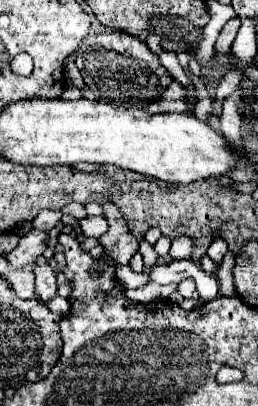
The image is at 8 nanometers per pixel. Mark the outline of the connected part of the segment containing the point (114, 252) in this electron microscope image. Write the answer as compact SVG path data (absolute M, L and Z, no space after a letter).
M111 203L103 205L103 209L105 209L105 219L109 223L109 231L99 237L99 245L105 249L105 253L99 257L99 261L103 263L101 269L107 263L113 263L115 267L129 265L131 257L139 249L139 243L133 235L129 235L127 223L121 221L121 215L115 211L115 207L111 207Z

